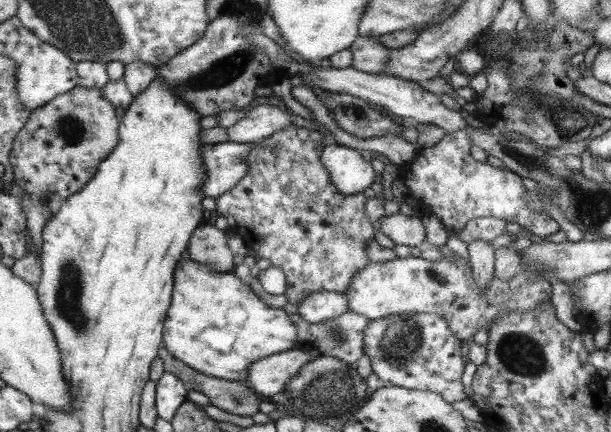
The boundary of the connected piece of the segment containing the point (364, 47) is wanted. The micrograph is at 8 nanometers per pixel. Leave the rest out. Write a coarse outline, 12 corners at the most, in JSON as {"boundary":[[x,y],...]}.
{"boundary":[[358,36],[348,48],[350,67],[382,73],[390,49]]}

